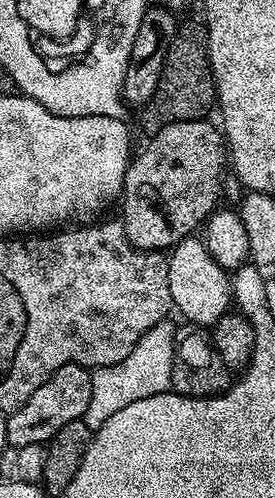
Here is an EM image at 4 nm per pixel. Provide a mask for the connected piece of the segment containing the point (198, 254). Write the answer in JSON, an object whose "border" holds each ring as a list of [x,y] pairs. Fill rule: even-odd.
{"border":[[[195,236],[185,238],[172,247],[168,260],[168,280],[176,311],[180,311],[192,325],[212,327],[222,315],[228,313],[233,302],[228,271],[216,262],[205,242]]]}

